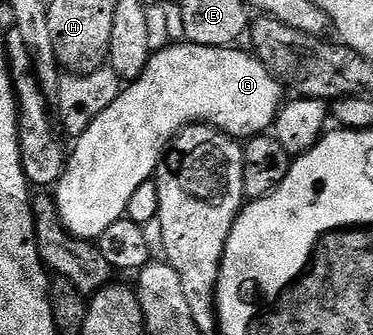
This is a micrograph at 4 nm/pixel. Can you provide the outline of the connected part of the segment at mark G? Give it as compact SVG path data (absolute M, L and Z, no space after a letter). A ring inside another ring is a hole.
M187 42L157 47L146 62L146 70L137 80L131 81L86 126L81 136L75 137L70 155L64 165L62 178L54 185L54 199L60 221L70 235L80 240L99 241L102 230L114 222L125 219L127 203L134 190L151 181L156 175L158 162L164 156L177 133L190 124L211 124L219 132L233 138L251 138L267 133L275 125L281 104L285 103L286 92L271 70L251 51L239 52L239 47L211 48Z

